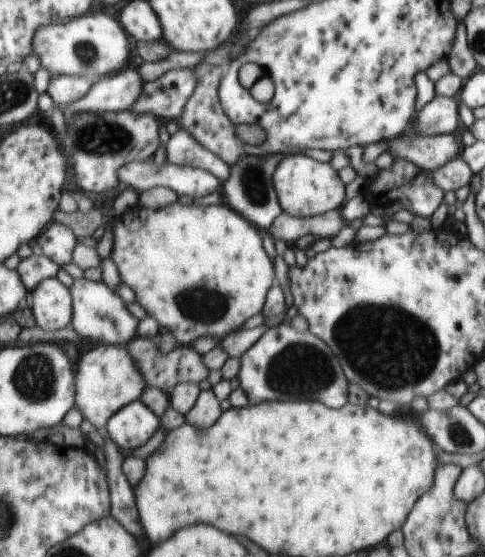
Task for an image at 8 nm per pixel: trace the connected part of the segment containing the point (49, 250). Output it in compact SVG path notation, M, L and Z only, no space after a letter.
M54 223L43 232L43 237L38 237L35 245L37 245L37 253L42 253L61 268L61 265L67 265L71 261L75 237L73 237L73 231L69 227Z

